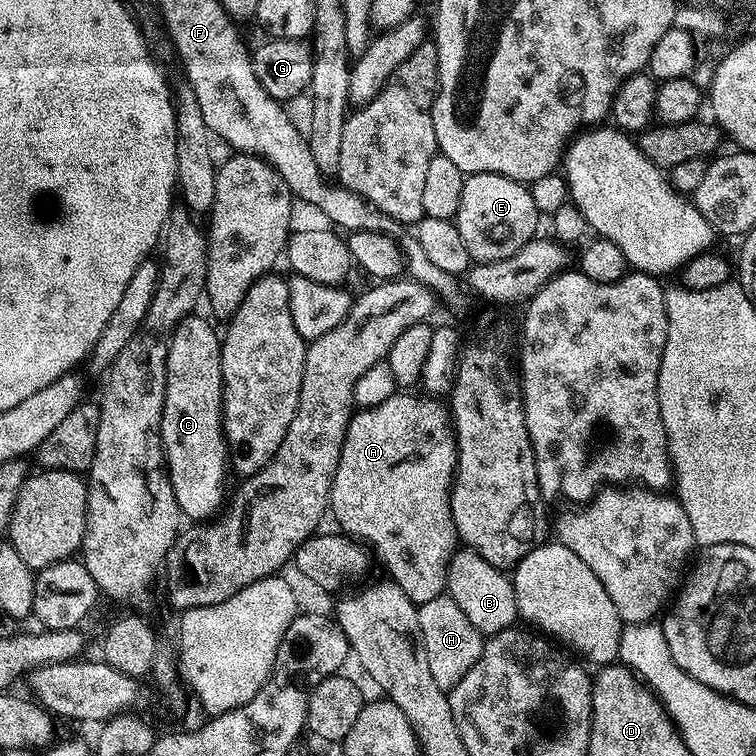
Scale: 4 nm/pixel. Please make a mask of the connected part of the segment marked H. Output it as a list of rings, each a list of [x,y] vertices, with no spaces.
[[[445,594],[438,598],[430,598],[430,602],[419,605],[418,622],[422,630],[422,642],[426,646],[426,662],[430,662],[430,675],[435,684],[444,692],[451,692],[462,678],[478,662],[478,658],[484,649],[485,637],[480,631],[462,614],[458,602],[454,602],[451,596]]]

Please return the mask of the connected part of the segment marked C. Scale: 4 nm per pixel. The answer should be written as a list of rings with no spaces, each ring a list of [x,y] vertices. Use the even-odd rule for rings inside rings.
[[[200,315],[185,318],[172,335],[166,358],[166,398],[160,427],[168,481],[172,484],[181,517],[188,519],[189,516],[192,522],[211,521],[215,517],[212,515],[225,507],[224,479],[228,468],[230,472],[220,365],[222,336]]]

